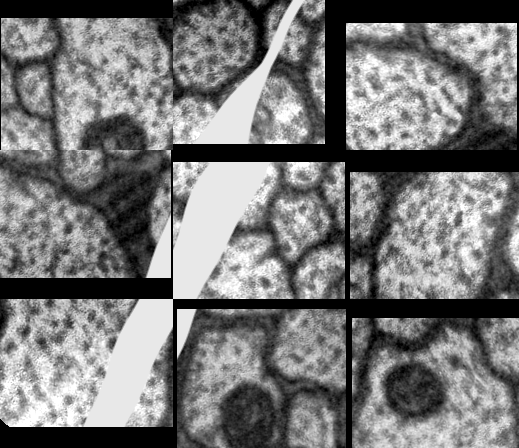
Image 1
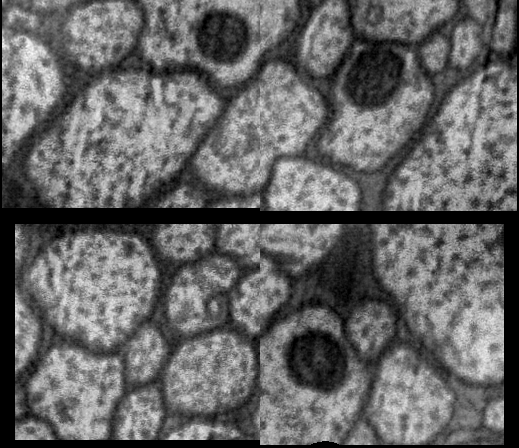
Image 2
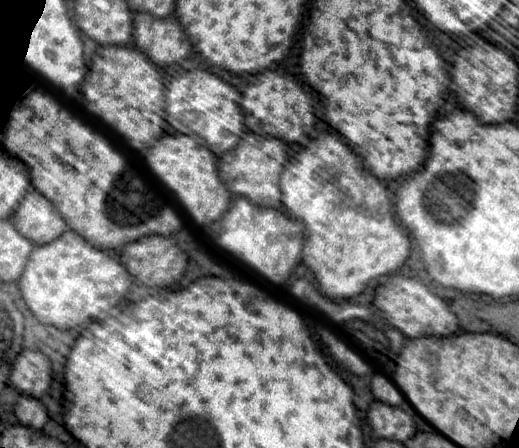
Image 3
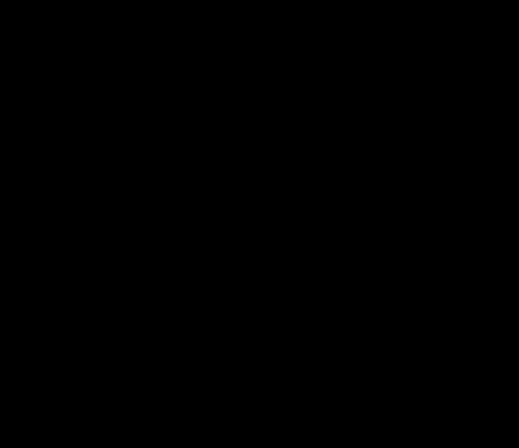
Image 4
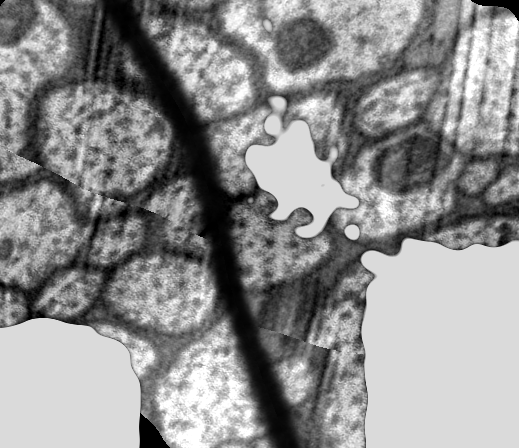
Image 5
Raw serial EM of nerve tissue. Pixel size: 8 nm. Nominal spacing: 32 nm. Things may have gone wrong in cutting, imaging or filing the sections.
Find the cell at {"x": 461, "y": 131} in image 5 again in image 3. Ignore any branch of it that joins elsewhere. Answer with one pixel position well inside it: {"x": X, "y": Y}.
{"x": 461, "y": 393}

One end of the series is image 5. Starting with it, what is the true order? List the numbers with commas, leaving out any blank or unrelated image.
5, 2, 1, 3

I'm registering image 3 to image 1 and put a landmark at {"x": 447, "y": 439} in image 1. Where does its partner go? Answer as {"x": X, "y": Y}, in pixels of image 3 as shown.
{"x": 503, "y": 208}

